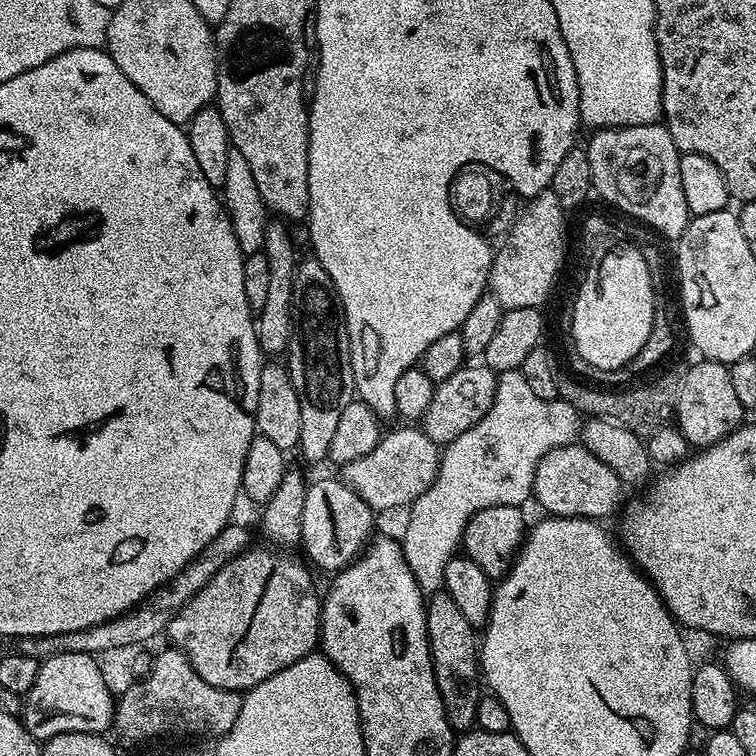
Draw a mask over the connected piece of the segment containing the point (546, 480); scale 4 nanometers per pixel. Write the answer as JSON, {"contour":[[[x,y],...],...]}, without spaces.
{"contour":[[[573,442],[564,444],[561,448],[552,448],[541,458],[534,470],[532,496],[534,500],[537,500],[548,511],[545,513],[549,517],[578,516],[599,521],[601,518],[604,518],[600,516],[614,515],[616,507],[618,507],[618,512],[618,509],[621,507],[620,488],[622,489],[622,481],[617,472],[610,470],[610,466],[606,466],[606,462],[602,462],[602,458],[596,458],[594,454],[590,454],[590,450],[586,450],[583,443]]]}

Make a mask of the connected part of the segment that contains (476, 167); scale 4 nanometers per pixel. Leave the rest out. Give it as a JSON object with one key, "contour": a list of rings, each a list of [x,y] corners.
{"contour":[[[464,160],[464,164],[456,164],[456,168],[452,168],[452,176],[448,176],[448,184],[444,184],[444,204],[448,204],[452,220],[456,220],[460,228],[475,226],[484,234],[507,233],[525,203],[534,198],[533,192],[519,188],[518,178],[496,168],[496,164],[488,164],[488,160]]]}

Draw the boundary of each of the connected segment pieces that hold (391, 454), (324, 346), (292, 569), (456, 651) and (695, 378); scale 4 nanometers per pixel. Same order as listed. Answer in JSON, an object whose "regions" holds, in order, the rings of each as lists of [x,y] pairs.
{"regions":[[[[400,426],[393,432],[385,431],[380,437],[380,444],[370,450],[362,458],[354,458],[354,462],[343,465],[342,479],[348,484],[359,496],[366,506],[370,506],[373,513],[388,512],[391,508],[403,509],[405,506],[411,506],[420,495],[434,482],[434,478],[440,469],[440,458],[442,455],[441,445],[436,444],[427,436],[427,434],[416,426]]],[[[315,258],[301,259],[297,263],[296,272],[292,275],[292,306],[294,331],[288,343],[286,367],[302,406],[302,434],[298,452],[310,463],[316,464],[319,460],[328,460],[334,430],[338,430],[338,422],[342,422],[346,406],[350,406],[356,396],[356,383],[340,296],[330,274],[326,274]]],[[[249,547],[228,564],[223,564],[214,578],[184,603],[182,610],[168,623],[166,636],[172,639],[169,640],[171,647],[186,654],[202,682],[243,694],[258,686],[258,682],[274,678],[278,670],[286,670],[286,666],[294,666],[294,662],[317,651],[322,596],[316,593],[316,584],[308,573],[309,565],[300,560],[295,560],[288,552]]],[[[441,590],[429,597],[425,612],[427,614],[427,638],[431,650],[432,669],[439,693],[442,694],[444,709],[453,731],[469,731],[474,725],[477,714],[479,690],[469,688],[479,675],[478,634],[473,625],[467,621],[458,604],[447,592]]],[[[703,358],[697,361],[697,364],[689,363],[686,376],[682,380],[674,420],[689,445],[699,450],[717,444],[719,440],[726,438],[734,429],[745,423],[746,410],[742,402],[738,402],[730,382],[730,370],[727,364]]]]}

